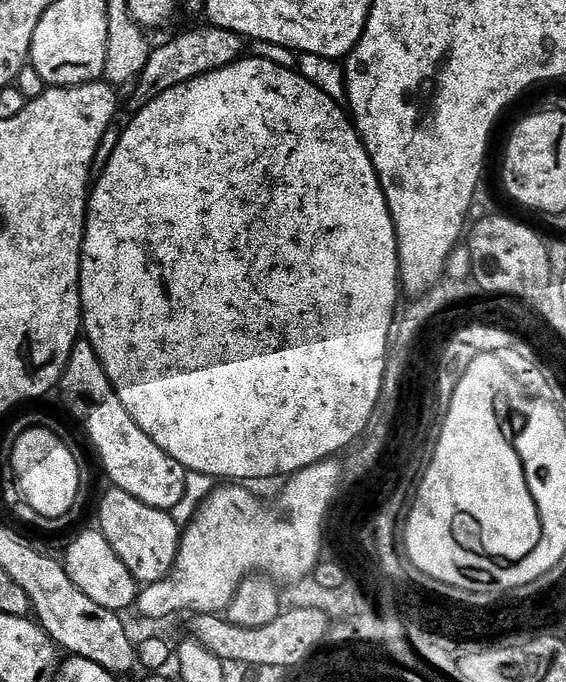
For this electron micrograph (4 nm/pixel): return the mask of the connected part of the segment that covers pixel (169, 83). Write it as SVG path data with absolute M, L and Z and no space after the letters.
M207 27L196 28L193 32L184 32L181 36L166 41L161 48L153 47L150 58L146 62L146 70L142 70L139 80L134 84L136 93L132 96L133 109L139 110L144 105L154 102L154 98L158 98L158 94L178 86L182 82L190 82L208 72L230 66L235 60L239 60L245 55L245 37L225 28Z

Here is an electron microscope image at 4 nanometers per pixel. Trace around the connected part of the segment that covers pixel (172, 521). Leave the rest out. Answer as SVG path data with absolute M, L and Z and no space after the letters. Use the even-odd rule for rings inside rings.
M109 487L109 492L100 500L100 524L98 531L110 542L114 554L126 562L126 570L136 579L137 585L147 586L164 580L176 565L180 549L181 525L171 511L146 506L120 488Z

